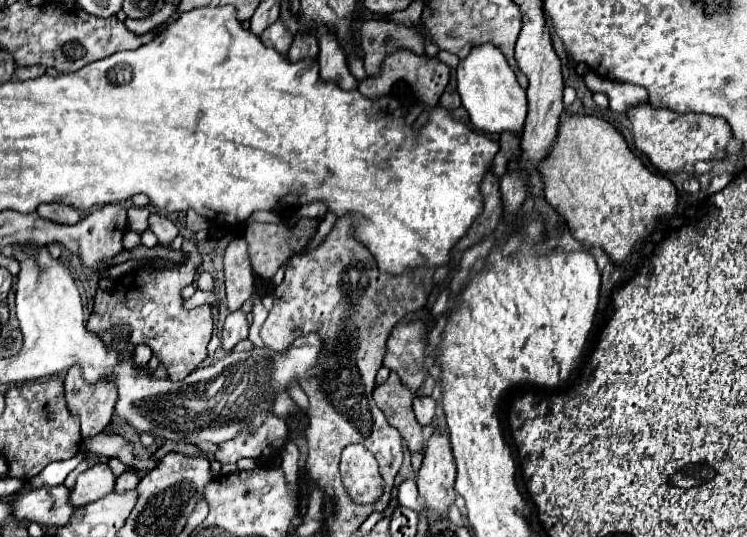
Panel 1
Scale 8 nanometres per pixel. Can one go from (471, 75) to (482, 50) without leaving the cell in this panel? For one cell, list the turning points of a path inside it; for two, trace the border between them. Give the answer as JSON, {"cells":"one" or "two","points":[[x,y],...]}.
{"cells":"one","points":[[472,63]]}

